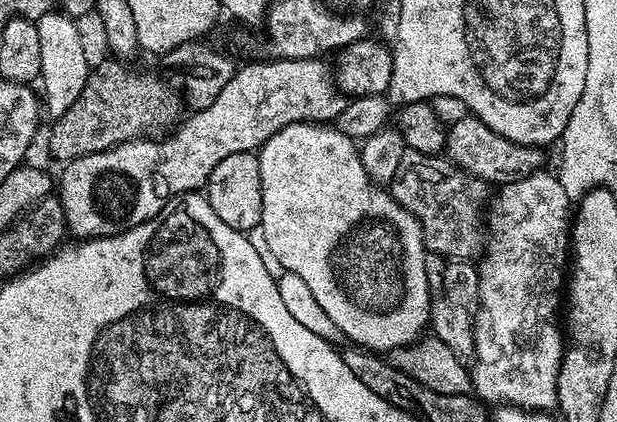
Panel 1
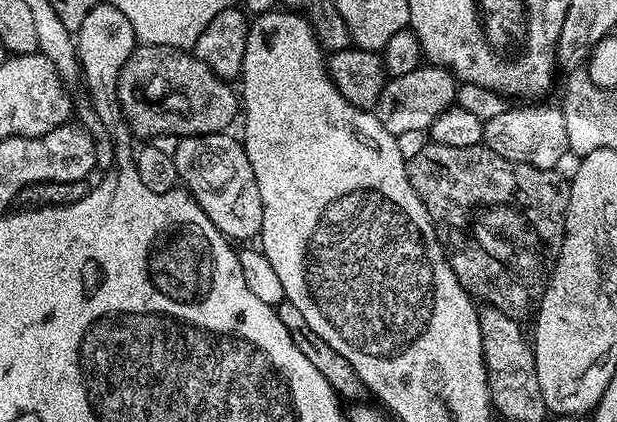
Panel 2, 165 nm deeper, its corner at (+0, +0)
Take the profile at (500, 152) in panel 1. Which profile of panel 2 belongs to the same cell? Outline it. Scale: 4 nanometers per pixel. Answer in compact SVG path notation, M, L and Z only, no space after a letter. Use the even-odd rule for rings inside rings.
M544 102L537 104L540 105L520 108L510 106L497 117L486 120L483 143L508 161L522 162L536 169L554 170L570 152L564 111L557 105L546 106Z

